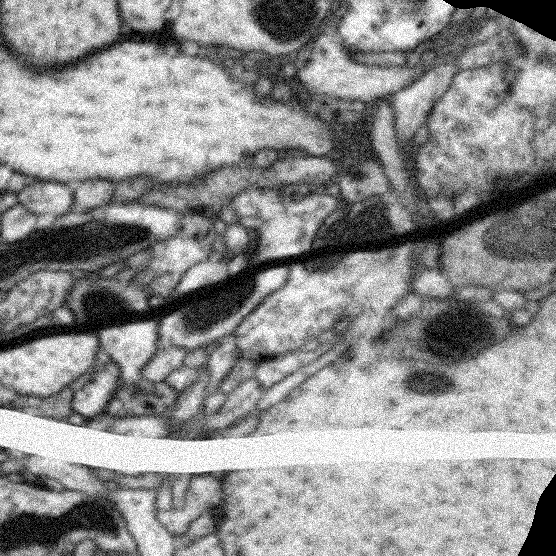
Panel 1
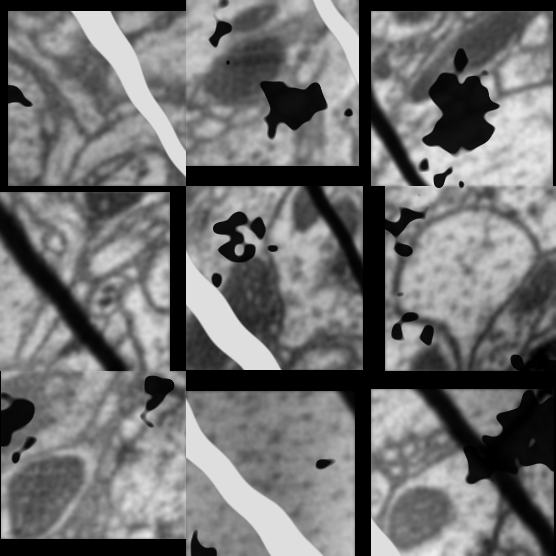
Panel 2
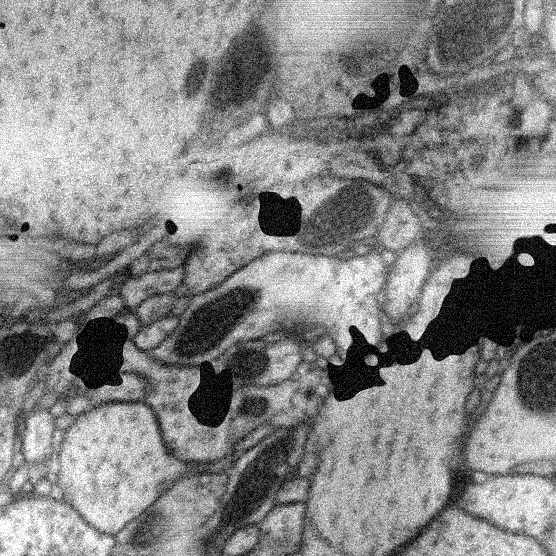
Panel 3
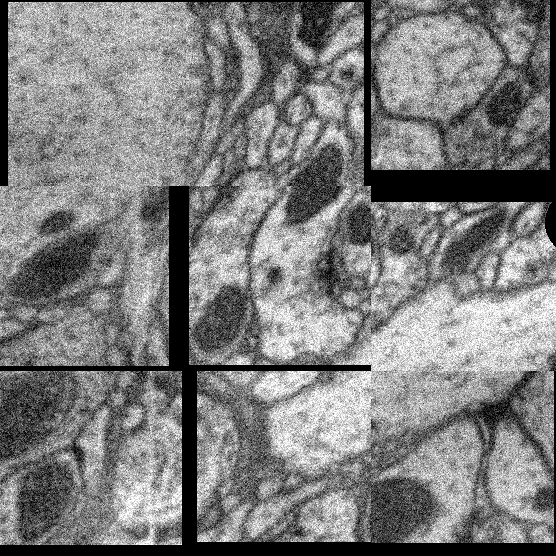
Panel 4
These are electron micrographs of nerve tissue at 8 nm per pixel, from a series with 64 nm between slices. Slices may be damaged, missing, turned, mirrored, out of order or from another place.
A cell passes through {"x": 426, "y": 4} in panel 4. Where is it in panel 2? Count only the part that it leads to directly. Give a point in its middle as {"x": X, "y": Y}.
{"x": 414, "y": 196}

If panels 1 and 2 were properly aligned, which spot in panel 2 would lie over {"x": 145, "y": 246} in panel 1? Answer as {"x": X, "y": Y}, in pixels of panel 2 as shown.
{"x": 407, "y": 86}

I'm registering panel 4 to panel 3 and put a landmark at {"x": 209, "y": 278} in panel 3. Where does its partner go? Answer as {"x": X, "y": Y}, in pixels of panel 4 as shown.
{"x": 271, "y": 188}

